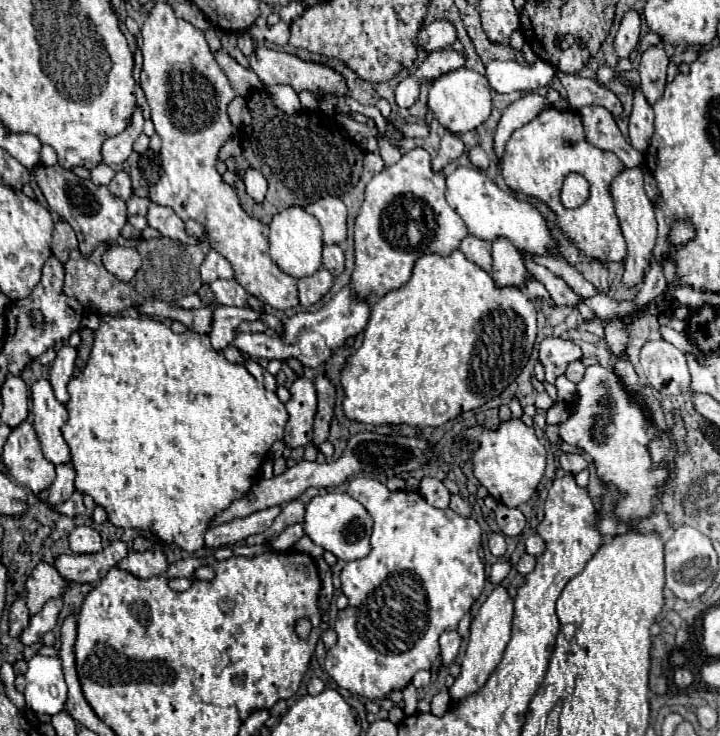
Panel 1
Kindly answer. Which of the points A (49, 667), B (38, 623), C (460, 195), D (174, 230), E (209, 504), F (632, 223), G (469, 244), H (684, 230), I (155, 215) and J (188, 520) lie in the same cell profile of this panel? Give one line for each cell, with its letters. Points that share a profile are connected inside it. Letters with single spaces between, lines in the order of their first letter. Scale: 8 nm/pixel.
A
B
C
D I
E J
F
G
H

